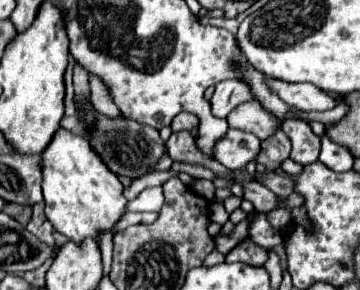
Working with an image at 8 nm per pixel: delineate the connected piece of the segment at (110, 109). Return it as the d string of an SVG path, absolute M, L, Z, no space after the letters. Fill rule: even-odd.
M90 74L88 76L88 80L90 80L90 100L92 100L92 106L100 112L100 114L106 114L106 116L120 116L120 110L118 110L118 106L112 102L112 96L110 96L110 92L108 92L108 86L104 84L104 80L102 78L98 78L98 76L94 76L94 74Z

